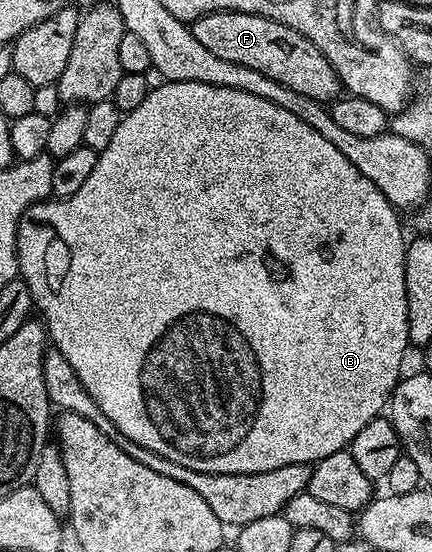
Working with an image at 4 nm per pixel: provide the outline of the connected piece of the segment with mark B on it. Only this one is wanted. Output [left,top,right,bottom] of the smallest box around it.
[18,81,410,474]

